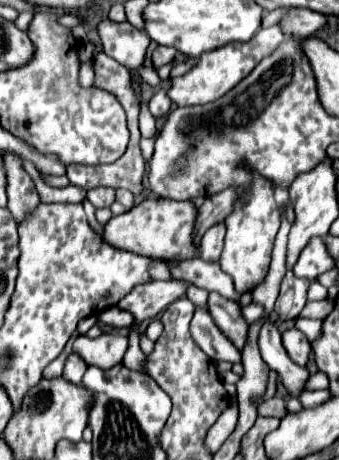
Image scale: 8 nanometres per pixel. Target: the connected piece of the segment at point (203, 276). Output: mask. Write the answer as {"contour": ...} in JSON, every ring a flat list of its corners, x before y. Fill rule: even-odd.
{"contour":[[201,258,193,260,183,260,177,268,171,270,175,278,187,280,199,288,205,288,207,292,219,292,221,296,233,296,239,300,241,296,235,292,235,286,231,282,231,276,227,276,219,264,215,262,205,262]]}

